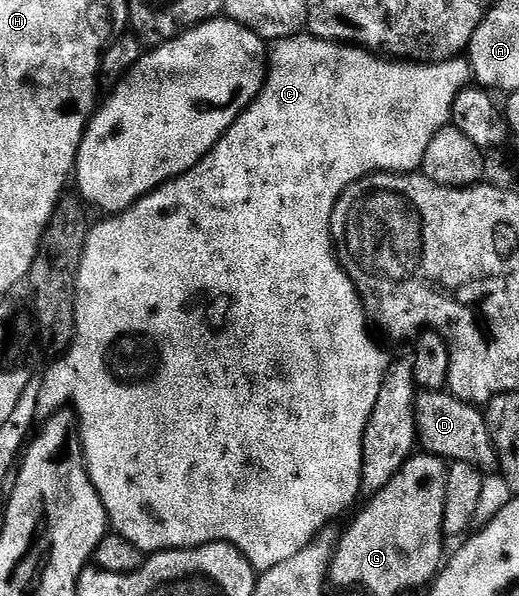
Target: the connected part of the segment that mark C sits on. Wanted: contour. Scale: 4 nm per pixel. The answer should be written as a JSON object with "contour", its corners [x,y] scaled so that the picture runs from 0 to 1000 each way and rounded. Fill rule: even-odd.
{"contour":[[[574,57],[574,59],[568,59],[568,60],[557,60],[557,62],[555,62],[555,64],[551,64],[551,65],[549,65],[549,67],[538,67],[538,69],[532,69],[532,72],[528,72],[528,74],[526,74],[526,76],[524,76],[524,81],[522,81],[522,86],[520,86],[520,87],[518,87],[518,89],[516,89],[516,94],[514,94],[514,119],[513,119],[513,122],[511,122],[511,141],[509,141],[509,143],[507,143],[507,146],[505,146],[505,148],[503,148],[503,154],[501,154],[501,158],[497,158],[497,159],[495,159],[495,161],[493,161],[493,164],[491,164],[491,166],[487,166],[487,169],[484,169],[484,171],[482,171],[482,174],[480,174],[480,180],[478,180],[478,181],[474,181],[474,183],[472,183],[472,186],[470,186],[470,188],[466,188],[466,190],[464,190],[464,196],[461,196],[461,200],[457,200],[457,201],[455,201],[455,205],[453,205],[453,206],[451,206],[451,208],[449,208],[449,210],[445,210],[445,211],[443,211],[443,213],[441,213],[441,215],[439,215],[439,218],[435,218],[435,220],[434,220],[434,221],[432,221],[432,223],[430,223],[430,225],[428,225],[428,227],[426,227],[426,237],[422,237],[422,240],[420,240],[420,242],[418,242],[418,243],[416,243],[416,245],[412,245],[412,248],[408,248],[408,252],[405,252],[405,253],[403,253],[403,257],[399,257],[399,260],[397,260],[397,262],[395,262],[395,263],[391,263],[391,265],[389,265],[389,268],[387,268],[387,270],[385,270],[385,272],[383,272],[383,273],[380,273],[380,277],[376,277],[376,280],[372,280],[372,284],[368,284],[368,285],[366,285],[366,289],[355,289],[355,290],[353,290],[353,292],[351,292],[351,294],[349,294],[349,295],[339,295],[339,297],[337,297],[337,299],[335,299],[335,300],[333,300],[333,302],[326,302],[326,304],[324,304],[324,305],[320,305],[320,307],[318,307],[318,309],[308,309],[308,310],[306,310],[306,312],[304,312],[304,314],[303,314],[303,317],[301,317],[301,319],[299,319],[299,320],[295,320],[295,322],[285,322],[285,324],[283,324],[283,326],[281,326],[281,327],[279,327],[279,329],[276,329],[276,331],[272,331],[272,334],[270,334],[270,336],[266,336],[266,337],[264,337],[264,341],[262,341],[262,342],[258,342],[258,344],[256,344],[256,347],[254,347],[254,349],[249,349],[249,351],[245,351],[245,354],[241,354],[241,356],[237,356],[237,357],[231,357],[231,359],[218,359],[218,361],[212,361],[212,362],[210,362],[210,364],[208,364],[208,366],[195,366],[195,371],[191,371],[191,372],[189,372],[189,376],[187,376],[187,371],[185,371],[185,374],[181,374],[181,376],[179,376],[179,378],[177,378],[177,381],[173,381],[173,386],[171,386],[171,393],[170,393],[170,396],[168,396],[168,406],[166,406],[166,408],[164,408],[164,418],[162,418],[162,419],[160,419],[160,433],[158,433],[158,435],[156,435],[156,438],[154,438],[154,440],[152,440],[152,460],[150,460],[150,461],[148,461],[148,505],[146,505],[146,507],[145,507],[145,530],[143,530],[143,560],[141,560],[141,572],[137,572],[137,576],[135,576],[135,581],[133,581],[133,586],[131,586],[131,587],[129,587],[129,589],[127,589],[127,591],[125,591],[125,594],[123,594],[123,596],[119,596],[119,597],[118,597],[118,599],[116,599],[116,601],[110,601],[110,602],[104,602],[104,604],[102,604],[102,606],[100,606],[100,607],[104,607],[104,611],[102,611],[102,612],[98,612],[98,614],[96,614],[96,617],[94,617],[94,619],[91,619],[91,621],[89,621],[89,622],[87,622],[87,621],[85,621],[85,624],[83,624],[83,629],[81,629],[81,654],[77,654],[77,658],[75,658],[75,668],[73,668],[73,688],[71,688],[71,696],[73,696],[73,700],[79,700],[79,701],[92,701],[92,700],[96,700],[96,698],[100,698],[100,696],[102,696],[102,693],[106,693],[106,691],[116,691],[116,690],[119,690],[119,686],[123,686],[123,685],[125,685],[125,683],[127,683],[127,680],[131,680],[131,678],[125,678],[125,676],[129,676],[129,674],[131,674],[131,671],[135,671],[135,674],[137,674],[137,676],[141,676],[141,680],[137,680],[137,685],[139,685],[139,690],[141,690],[141,691],[143,691],[143,693],[145,693],[145,696],[146,696],[146,700],[148,700],[148,708],[150,708],[150,713],[152,713],[152,737],[154,737],[154,740],[156,740],[156,755],[158,755],[158,758],[162,758],[162,760],[164,760],[164,787],[166,787],[166,789],[170,789],[170,790],[171,790],[171,800],[173,800],[173,802],[175,802],[175,809],[177,809],[177,810],[179,810],[179,814],[181,814],[181,815],[183,815],[183,822],[185,822],[185,824],[187,824],[187,827],[189,827],[189,829],[191,829],[191,836],[193,836],[193,837],[195,837],[195,841],[197,841],[197,842],[198,842],[198,849],[200,849],[200,851],[202,851],[202,862],[204,862],[204,867],[206,867],[206,872],[208,872],[208,878],[210,878],[210,879],[212,879],[212,881],[214,881],[214,886],[216,886],[216,891],[218,891],[218,893],[220,893],[220,894],[224,894],[224,898],[229,898],[229,899],[235,899],[235,901],[237,901],[237,903],[245,903],[245,909],[260,909],[260,916],[268,916],[268,918],[270,918],[270,919],[272,919],[272,923],[274,923],[274,926],[277,926],[277,928],[281,928],[281,930],[293,930],[293,928],[297,928],[297,926],[316,926],[316,924],[320,924],[320,923],[324,923],[324,921],[328,921],[328,919],[380,919],[380,918],[383,918],[383,916],[385,916],[385,913],[443,913],[443,914],[445,914],[445,916],[453,916],[453,918],[455,918],[455,919],[459,919],[459,921],[461,921],[461,924],[462,924],[462,926],[464,926],[464,928],[466,928],[466,930],[468,930],[468,931],[470,931],[470,933],[472,933],[472,940],[474,940],[474,943],[478,943],[478,945],[480,945],[480,946],[482,946],[482,950],[486,950],[486,951],[487,951],[487,955],[489,955],[489,956],[493,956],[493,958],[495,958],[495,960],[497,960],[497,961],[505,961],[505,960],[513,960],[513,958],[514,958],[514,956],[522,956],[522,950],[538,950],[538,943],[553,943],[553,936],[561,936],[561,935],[565,935],[565,933],[566,933],[566,931],[568,931],[568,930],[576,930],[576,923],[584,923],[584,921],[586,921],[586,919],[588,919],[588,918],[590,918],[590,916],[592,916],[592,914],[593,914],[593,913],[595,913],[595,911],[599,911],[599,908],[601,908],[601,906],[605,906],[605,903],[609,903],[609,899],[611,899],[611,898],[613,898],[613,896],[617,896],[617,893],[620,893],[620,891],[622,891],[622,889],[624,889],[624,886],[630,886],[630,884],[636,884],[636,881],[640,881],[640,879],[642,879],[642,878],[644,878],[644,876],[649,876],[649,874],[642,874],[642,872],[649,872],[649,871],[653,871],[653,869],[655,869],[655,866],[657,866],[657,864],[661,864],[661,862],[663,862],[663,859],[665,859],[665,857],[669,857],[669,856],[671,856],[671,852],[672,852],[672,851],[676,851],[676,849],[678,849],[678,846],[680,846],[680,844],[684,844],[684,842],[686,842],[686,839],[688,839],[688,831],[692,831],[692,829],[694,829],[694,831],[697,831],[697,826],[699,826],[699,820],[697,820],[697,815],[696,815],[696,784],[697,784],[697,782],[699,782],[699,728],[701,728],[701,727],[703,727],[703,723],[705,723],[705,721],[707,721],[707,708],[709,708],[709,706],[711,706],[711,703],[713,703],[713,701],[715,701],[715,688],[723,688],[723,668],[730,668],[730,648],[738,648],[738,634],[740,634],[740,633],[742,633],[742,621],[744,621],[744,617],[748,617],[748,616],[750,616],[750,612],[751,612],[751,609],[753,609],[753,604],[751,604],[751,599],[748,599],[748,601],[746,601],[746,599],[742,599],[742,591],[740,591],[740,587],[738,587],[738,586],[734,586],[734,584],[732,584],[732,581],[730,581],[730,579],[726,579],[726,577],[724,577],[724,574],[723,574],[723,572],[719,572],[719,564],[717,564],[717,560],[715,560],[715,559],[711,559],[711,550],[713,550],[713,545],[711,545],[711,544],[709,544],[709,542],[707,542],[707,532],[705,532],[705,529],[703,529],[703,508],[701,508],[701,507],[697,507],[697,505],[696,505],[696,497],[694,497],[694,495],[692,495],[692,493],[690,493],[690,492],[688,492],[688,482],[684,482],[684,478],[680,478],[680,475],[678,475],[678,473],[676,473],[676,466],[674,466],[674,465],[672,465],[672,461],[671,461],[671,460],[667,460],[667,456],[665,456],[665,451],[663,451],[663,450],[659,450],[659,446],[657,446],[657,438],[655,438],[655,436],[651,436],[651,433],[649,433],[649,424],[647,424],[647,421],[645,421],[645,418],[644,418],[644,414],[642,414],[642,389],[640,389],[640,388],[638,388],[638,386],[636,386],[636,383],[634,383],[634,374],[636,374],[636,372],[638,372],[638,366],[640,366],[640,364],[642,364],[642,354],[644,354],[644,352],[645,352],[645,346],[647,346],[647,344],[649,344],[649,336],[651,336],[651,332],[653,332],[653,331],[655,331],[655,329],[657,329],[657,327],[659,327],[659,326],[661,326],[661,324],[665,324],[665,320],[667,320],[667,319],[669,319],[669,317],[671,317],[671,315],[672,315],[672,314],[674,314],[674,312],[676,312],[676,310],[678,310],[678,309],[682,309],[682,307],[684,307],[684,305],[692,305],[692,304],[694,304],[694,302],[699,302],[699,300],[703,300],[703,297],[705,297],[705,295],[715,295],[715,294],[721,294],[721,292],[796,292],[796,290],[802,290],[802,289],[803,289],[803,287],[805,287],[805,284],[809,284],[809,280],[811,280],[811,275],[813,275],[813,273],[815,273],[815,272],[817,272],[817,260],[819,260],[819,258],[823,258],[823,245],[825,245],[825,240],[827,240],[827,238],[830,238],[830,235],[832,235],[832,233],[838,233],[838,232],[842,232],[842,227],[844,227],[844,225],[846,225],[846,221],[848,221],[848,218],[850,218],[850,215],[855,215],[855,213],[857,213],[857,211],[859,211],[859,210],[863,210],[863,208],[865,208],[865,206],[867,206],[867,195],[869,195],[869,191],[871,191],[871,174],[873,174],[873,173],[875,173],[875,171],[877,171],[877,168],[879,168],[879,161],[881,161],[881,159],[884,159],[884,158],[886,158],[886,154],[888,154],[888,153],[892,153],[892,151],[894,151],[894,149],[896,149],[896,148],[902,148],[902,146],[906,146],[906,141],[908,141],[908,116],[906,116],[906,112],[904,112],[904,102],[902,102],[902,99],[896,99],[896,97],[875,97],[875,99],[869,99],[869,101],[848,101],[848,102],[846,102],[846,106],[842,106],[842,107],[805,107],[805,106],[802,106],[802,104],[759,104],[759,102],[757,102],[757,101],[755,101],[755,99],[750,99],[750,97],[736,97],[736,96],[732,96],[732,94],[728,94],[728,92],[724,92],[724,91],[721,91],[721,89],[717,89],[717,87],[713,87],[713,86],[709,86],[709,84],[705,84],[705,82],[701,82],[701,81],[697,81],[697,79],[694,79],[694,77],[682,77],[682,76],[678,76],[678,74],[667,74],[667,72],[663,72],[663,70],[651,70],[651,69],[645,69],[645,67],[618,67],[618,65],[617,65],[617,64],[613,64],[613,60],[605,60],[605,59],[601,59],[601,57]]]}

